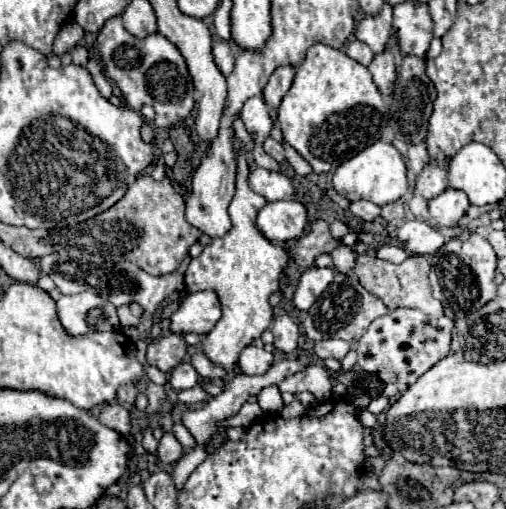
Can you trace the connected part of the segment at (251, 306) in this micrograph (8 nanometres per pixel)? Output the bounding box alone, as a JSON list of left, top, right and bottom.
[184,142,290,370]

